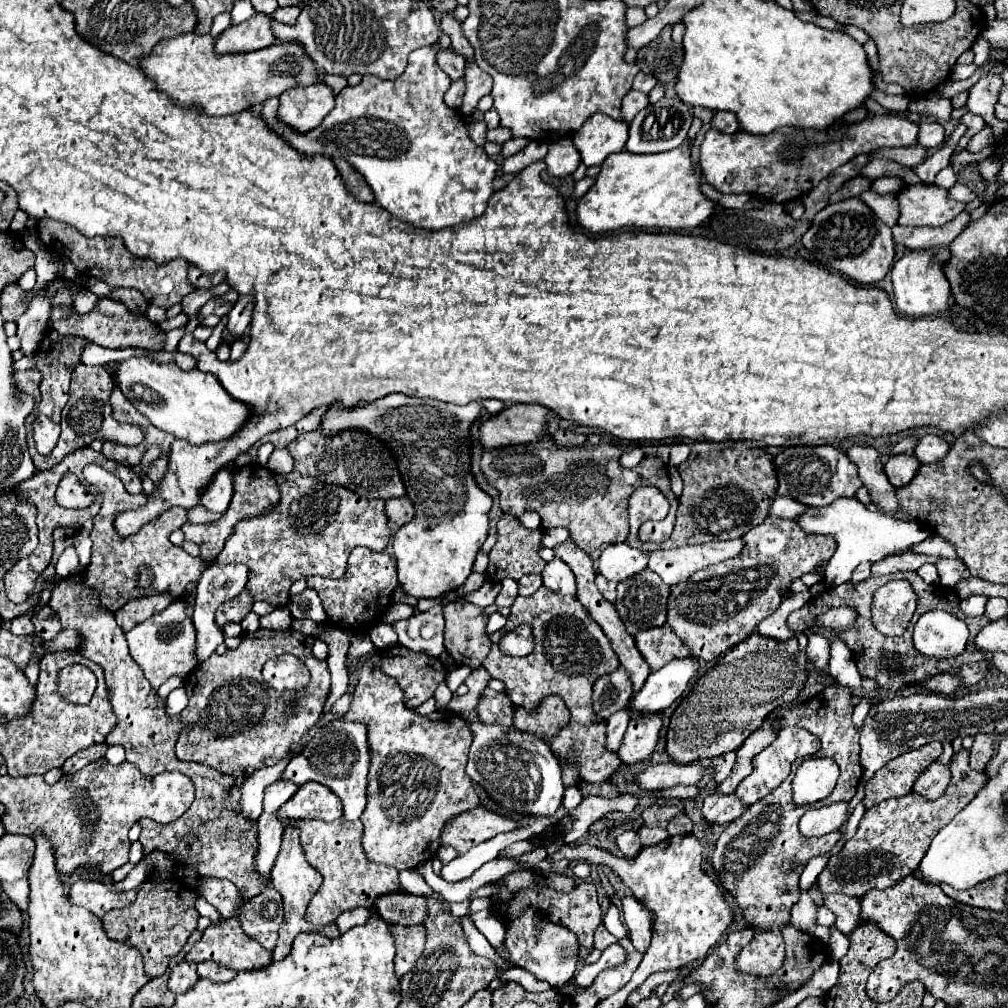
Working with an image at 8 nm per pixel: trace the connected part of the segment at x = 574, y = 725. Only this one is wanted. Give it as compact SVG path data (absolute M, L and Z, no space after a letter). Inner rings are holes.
M541 586L535 594L523 598L517 596L515 604L511 606L511 616L507 618L507 626L499 632L487 634L493 648L485 658L483 666L489 674L507 686L507 694L511 696L515 706L525 710L535 710L543 698L549 694L557 694L565 700L565 706L571 712L571 718L555 738L551 738L549 746L555 756L571 758L579 762L579 774L585 782L605 782L621 764L619 756L605 750L605 720L593 712L593 684L599 676L617 670L619 658L611 650L607 636L603 634L601 626L593 622L581 602L575 598L563 598L545 586ZM521 622L533 624L535 636L535 650L523 658L505 656L499 650L499 638L519 626Z

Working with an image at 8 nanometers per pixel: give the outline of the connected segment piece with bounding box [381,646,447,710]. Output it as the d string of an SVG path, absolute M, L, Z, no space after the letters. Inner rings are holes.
M405 646L385 650L381 656L381 668L403 688L403 702L409 710L415 710L419 704L429 700L439 682L447 676L447 668L441 660L413 652Z

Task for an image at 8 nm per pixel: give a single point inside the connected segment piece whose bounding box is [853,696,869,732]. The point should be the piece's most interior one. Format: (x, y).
(860, 712)

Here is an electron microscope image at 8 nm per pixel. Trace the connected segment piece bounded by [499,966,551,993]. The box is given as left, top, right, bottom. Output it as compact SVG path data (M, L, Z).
M517 967L505 970L499 978L501 980L515 980L515 982L521 984L528 992L539 993L551 988L547 982L540 981L530 972Z

